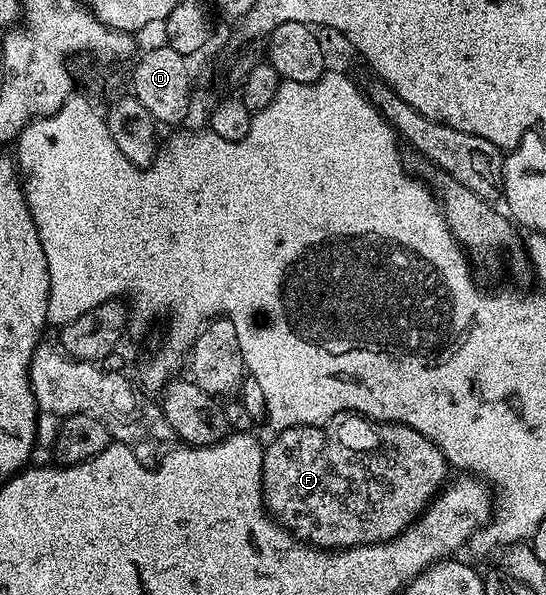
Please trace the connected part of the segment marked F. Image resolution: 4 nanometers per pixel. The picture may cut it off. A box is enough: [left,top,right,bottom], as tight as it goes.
[263,413,449,549]

